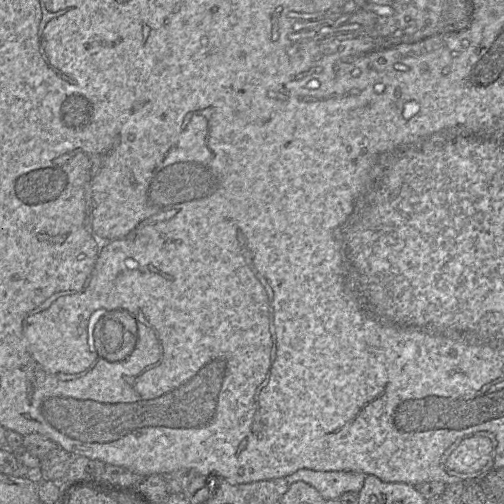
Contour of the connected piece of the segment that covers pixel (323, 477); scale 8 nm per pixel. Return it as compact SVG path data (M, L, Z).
M300 469L285 477L288 484L304 481L313 486L327 501L339 499L346 492L358 493L363 487L367 474L352 471L318 471Z

